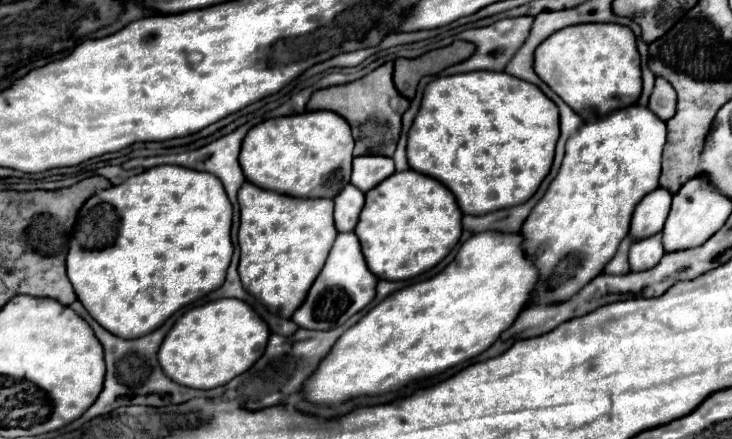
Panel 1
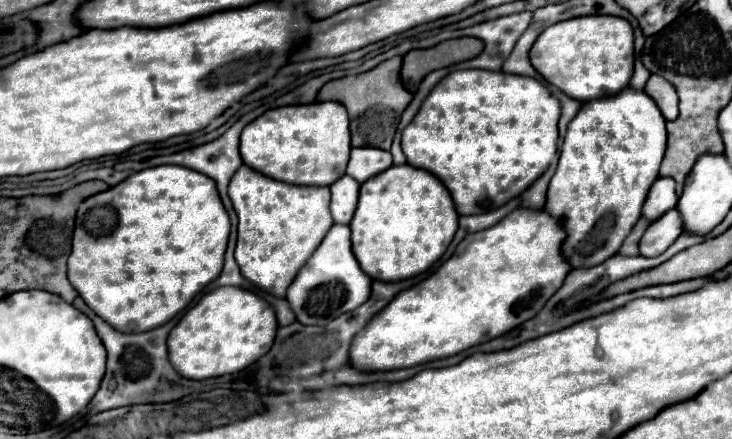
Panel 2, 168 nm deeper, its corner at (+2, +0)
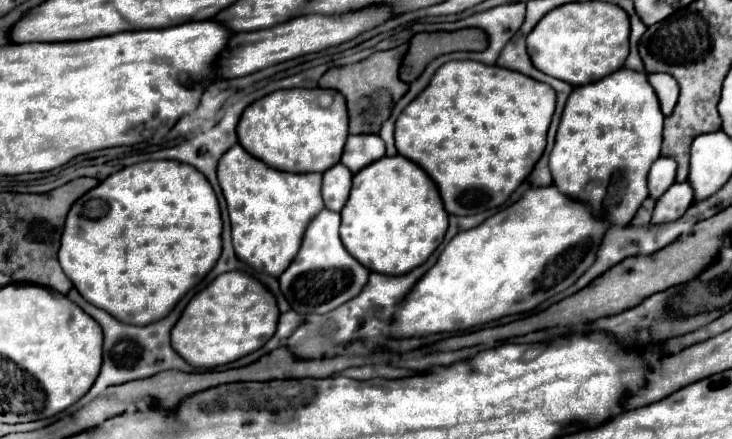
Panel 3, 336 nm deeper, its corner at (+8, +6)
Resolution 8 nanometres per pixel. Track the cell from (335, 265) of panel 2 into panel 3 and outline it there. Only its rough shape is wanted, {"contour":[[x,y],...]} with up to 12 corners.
{"contour":[[340,214],[306,226],[280,288],[298,314],[356,298],[368,270],[338,238]]}

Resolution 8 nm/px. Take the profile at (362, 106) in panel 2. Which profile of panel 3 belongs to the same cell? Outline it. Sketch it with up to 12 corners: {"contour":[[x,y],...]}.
{"contour":[[408,44],[330,68],[322,88],[346,98],[350,134],[378,134],[408,84]]}

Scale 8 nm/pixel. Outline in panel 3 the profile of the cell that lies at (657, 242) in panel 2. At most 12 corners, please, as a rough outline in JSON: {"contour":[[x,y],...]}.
{"contour":[[690,182],[658,200],[652,222],[672,222],[694,202]]}

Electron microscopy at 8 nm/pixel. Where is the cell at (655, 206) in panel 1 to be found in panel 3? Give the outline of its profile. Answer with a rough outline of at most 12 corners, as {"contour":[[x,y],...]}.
{"contour":[[660,156],[648,174],[652,198],[660,198],[676,178],[676,162]]}

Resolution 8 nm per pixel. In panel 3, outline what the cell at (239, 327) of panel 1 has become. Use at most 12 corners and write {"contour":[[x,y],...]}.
{"contour":[[240,270],[192,296],[172,348],[224,366],[274,336],[276,296]]}

